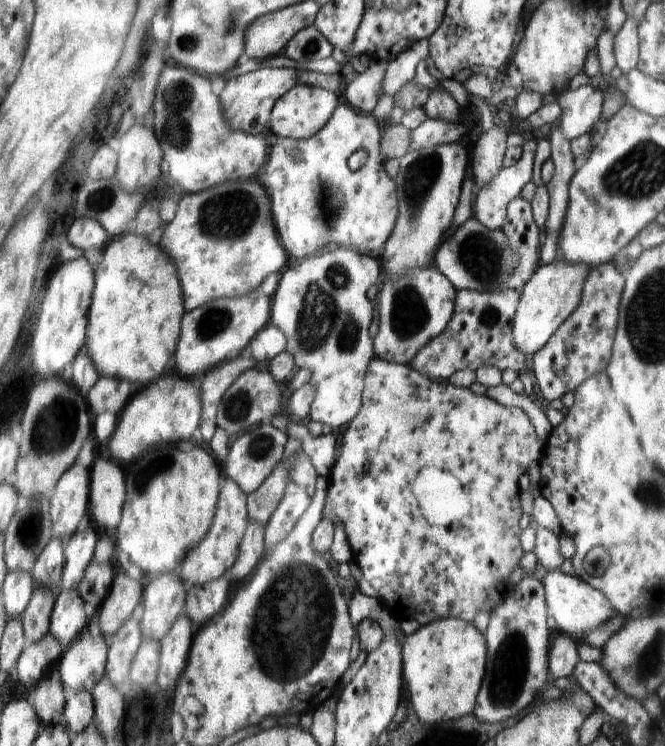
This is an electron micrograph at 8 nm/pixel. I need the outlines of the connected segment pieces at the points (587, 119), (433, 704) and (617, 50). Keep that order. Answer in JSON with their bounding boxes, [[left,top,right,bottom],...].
[[555,85,602,141],[402,618,487,724],[614,16,640,75]]

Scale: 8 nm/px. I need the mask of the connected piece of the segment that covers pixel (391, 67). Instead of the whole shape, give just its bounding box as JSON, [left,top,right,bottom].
[380,39,429,96]

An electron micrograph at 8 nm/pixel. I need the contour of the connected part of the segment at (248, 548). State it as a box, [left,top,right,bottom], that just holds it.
[227,519,266,582]

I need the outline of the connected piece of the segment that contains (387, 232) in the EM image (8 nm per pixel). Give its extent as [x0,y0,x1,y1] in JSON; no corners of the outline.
[256,104,399,258]

